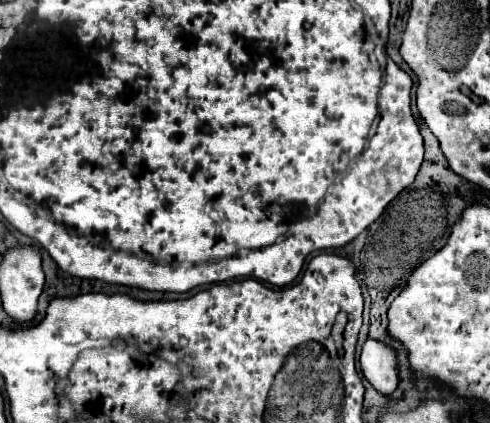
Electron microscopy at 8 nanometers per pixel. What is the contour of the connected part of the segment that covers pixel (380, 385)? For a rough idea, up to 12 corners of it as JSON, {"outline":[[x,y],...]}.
{"outline":[[366,340],[360,354],[364,378],[384,396],[398,386],[396,354]]}

